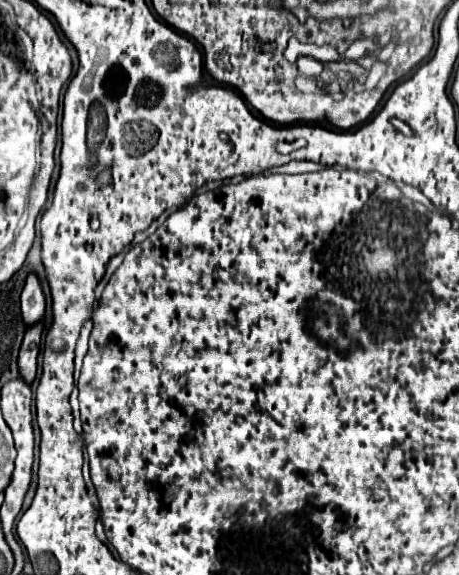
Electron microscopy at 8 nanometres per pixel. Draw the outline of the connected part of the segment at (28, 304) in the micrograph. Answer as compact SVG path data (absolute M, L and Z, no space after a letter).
M34 273L28 275L20 301L22 301L22 321L24 321L24 325L26 327L36 325L42 319L42 315L44 315L46 299L44 299L42 287L38 283L38 277Z

